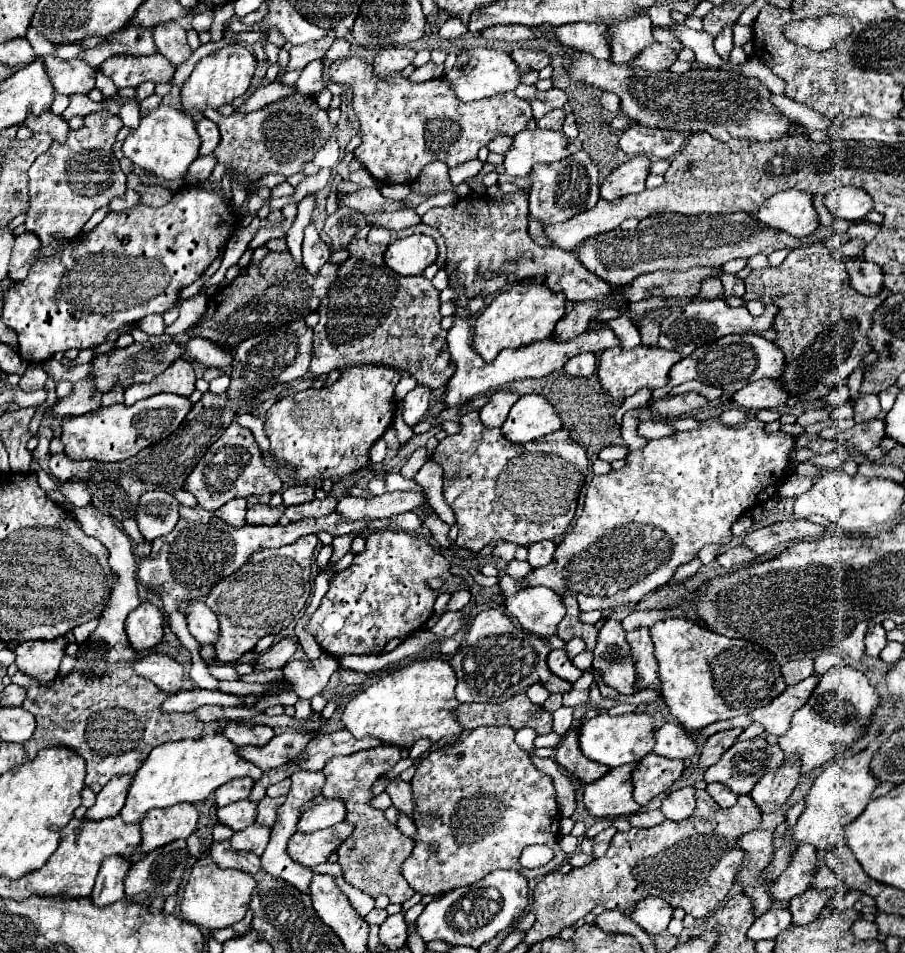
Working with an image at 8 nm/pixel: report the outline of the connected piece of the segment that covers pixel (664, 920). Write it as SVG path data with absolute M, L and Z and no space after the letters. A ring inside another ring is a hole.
M644 897L630 917L646 933L662 933L672 919L672 907L658 897Z

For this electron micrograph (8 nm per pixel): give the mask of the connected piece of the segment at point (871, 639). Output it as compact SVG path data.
M874 625L866 633L866 655L878 657L884 647L886 647L886 631L882 625Z

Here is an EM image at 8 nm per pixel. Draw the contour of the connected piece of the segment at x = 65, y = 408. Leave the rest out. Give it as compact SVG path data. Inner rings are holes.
M82 379L78 383L74 383L72 393L68 397L60 399L52 407L50 417L64 419L64 417L78 417L78 415L84 415L84 413L92 413L100 407L100 399L102 399L102 393L98 393L92 387L92 381Z

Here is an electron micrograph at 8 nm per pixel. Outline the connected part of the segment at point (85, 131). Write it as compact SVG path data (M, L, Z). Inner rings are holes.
M96 111L84 117L84 125L78 131L70 131L64 143L52 143L46 153L42 153L30 167L30 207L26 211L24 227L38 235L42 245L58 245L76 237L92 213L100 207L106 207L114 197L124 197L126 193L126 175L120 169L118 159L112 153L118 131L122 129L122 119L108 111Z

